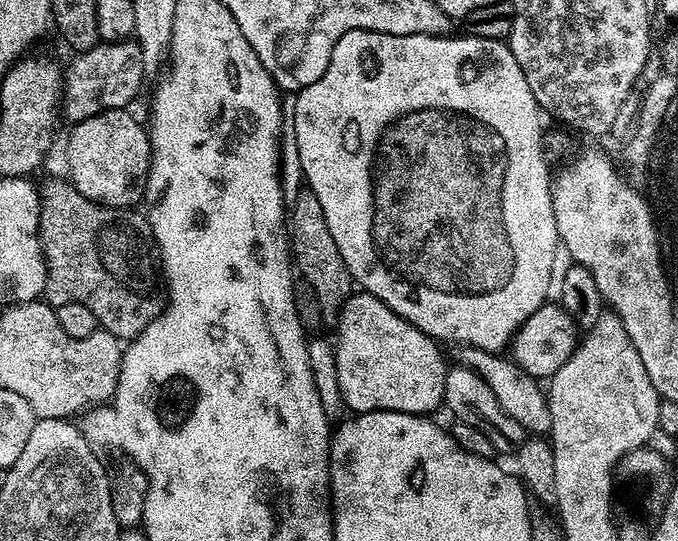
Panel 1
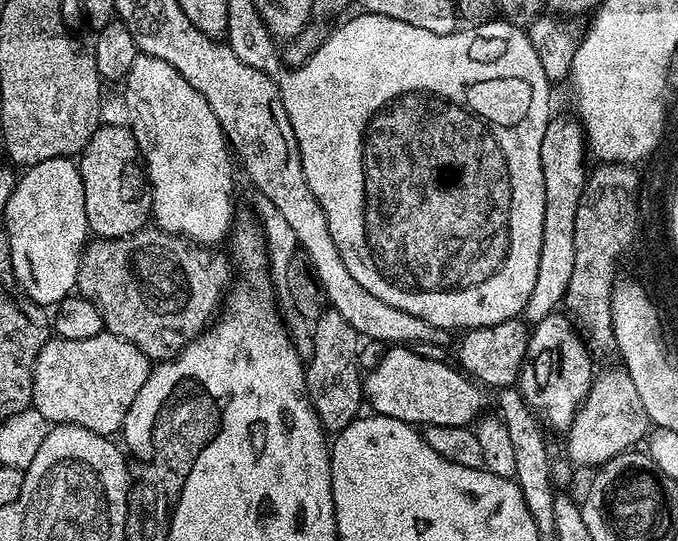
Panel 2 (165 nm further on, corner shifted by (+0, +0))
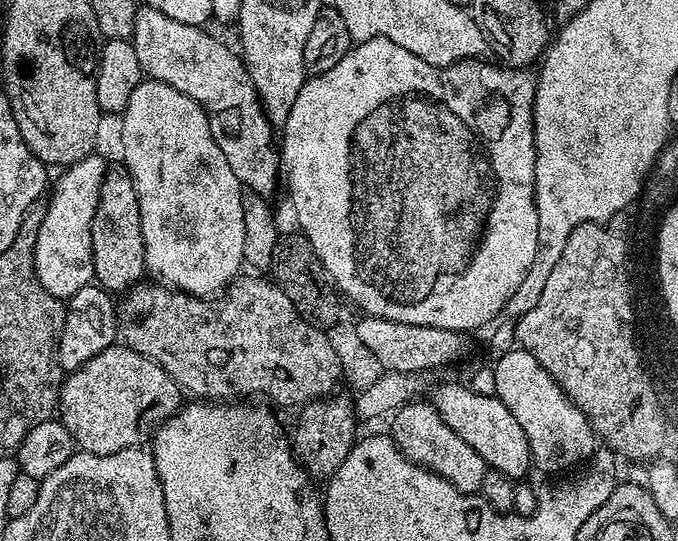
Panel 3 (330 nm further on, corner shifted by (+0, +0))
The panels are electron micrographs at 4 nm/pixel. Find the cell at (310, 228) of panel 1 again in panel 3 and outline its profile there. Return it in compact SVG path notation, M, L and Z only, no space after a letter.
M340 395L324 396L303 405L299 409L300 417L296 420L296 429L290 432L293 456L316 482L327 481L328 477L336 473L338 466L346 462L346 454L350 454L358 439L358 417L353 397Z

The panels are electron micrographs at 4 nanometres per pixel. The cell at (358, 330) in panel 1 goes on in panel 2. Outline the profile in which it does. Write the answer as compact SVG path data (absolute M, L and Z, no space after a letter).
M392 346L379 357L375 364L367 369L363 377L364 400L373 413L378 416L398 418L413 426L468 426L485 411L481 385L473 382L459 367L451 363L443 364L440 360L431 360L423 356L423 351L413 350L408 346Z

